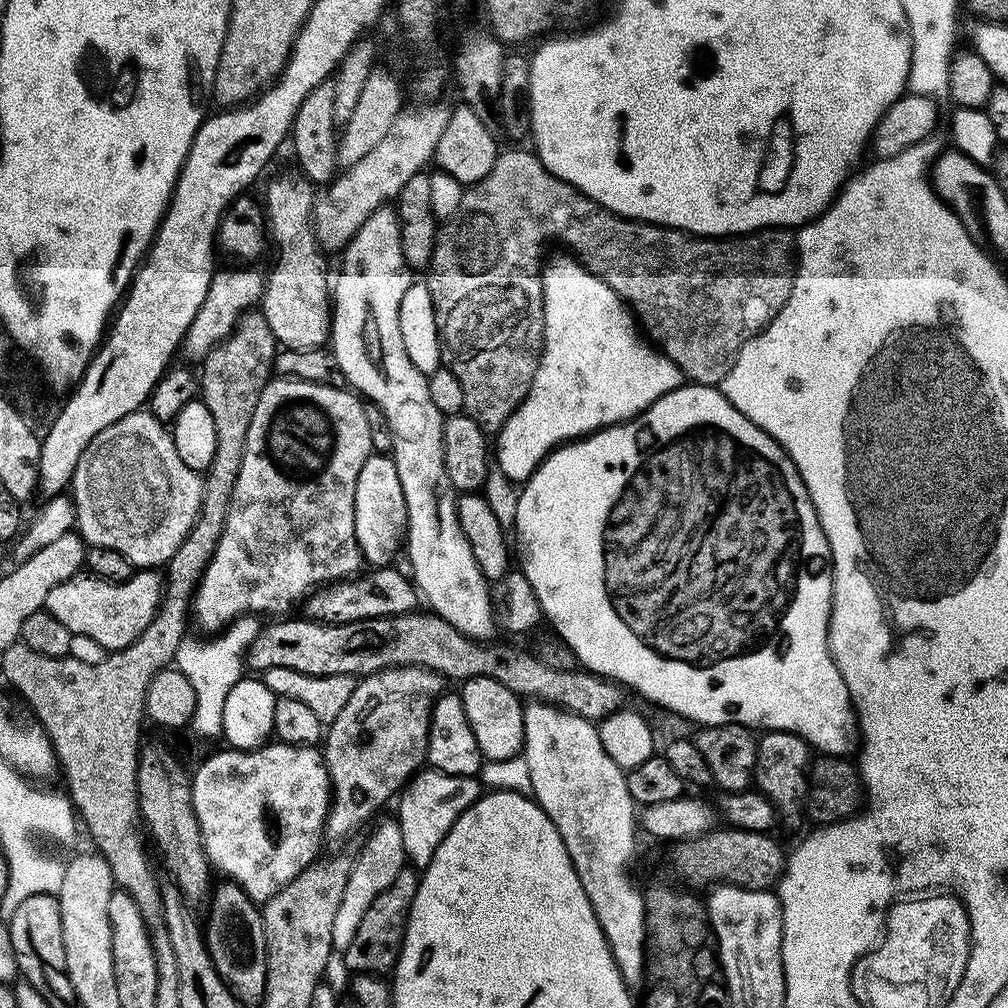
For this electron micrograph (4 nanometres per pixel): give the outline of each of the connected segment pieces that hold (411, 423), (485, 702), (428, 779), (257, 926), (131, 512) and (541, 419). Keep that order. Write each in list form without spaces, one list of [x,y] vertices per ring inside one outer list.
[[[385,206],[374,210],[370,214],[370,218],[366,218],[366,222],[362,222],[362,226],[352,235],[352,240],[347,248],[343,249],[342,257],[344,261],[340,264],[340,273],[335,273],[334,287],[330,292],[332,301],[332,334],[330,337],[330,351],[336,358],[336,366],[341,377],[345,376],[349,380],[347,383],[367,403],[373,404],[378,408],[384,416],[387,424],[387,431],[390,433],[390,444],[392,440],[392,449],[390,455],[397,464],[398,477],[401,478],[402,491],[406,500],[406,514],[408,515],[406,548],[408,544],[408,560],[412,563],[411,579],[414,581],[419,595],[422,597],[429,609],[436,615],[442,617],[446,622],[450,622],[450,626],[454,626],[454,630],[458,630],[462,634],[466,634],[472,640],[491,641],[495,632],[498,632],[496,615],[492,613],[492,593],[490,591],[489,581],[485,580],[482,570],[478,566],[478,562],[474,562],[474,554],[470,554],[470,542],[466,542],[466,534],[462,534],[462,526],[458,522],[458,514],[456,513],[457,493],[452,487],[450,478],[446,478],[446,466],[444,465],[444,455],[442,454],[442,430],[444,429],[444,413],[438,410],[438,406],[434,406],[434,402],[430,398],[428,390],[428,376],[419,372],[415,368],[414,362],[410,360],[406,354],[406,345],[402,340],[402,331],[399,325],[399,310],[402,305],[402,298],[406,295],[406,290],[414,281],[413,269],[409,268],[406,258],[402,254],[402,242],[400,241],[400,219],[396,217],[395,207]]]
[[[470,678],[459,689],[462,706],[466,706],[466,718],[470,718],[470,730],[478,741],[478,750],[485,761],[509,760],[524,750],[524,704],[502,682],[494,678]]]
[[[421,770],[404,785],[399,793],[400,816],[398,823],[402,830],[402,846],[407,863],[417,870],[423,870],[434,858],[434,850],[450,834],[450,826],[468,807],[480,799],[482,784],[476,776],[459,776],[435,770]]]
[[[235,882],[217,883],[207,905],[206,939],[214,966],[237,1000],[245,1005],[259,1005],[264,998],[268,974],[268,943],[264,914],[257,901],[251,900]]]
[[[141,410],[132,412],[126,418],[122,418],[110,426],[106,426],[106,430],[102,430],[102,434],[98,434],[98,438],[94,438],[90,442],[90,446],[86,446],[86,450],[82,450],[82,458],[78,458],[78,466],[72,475],[70,495],[72,503],[76,506],[76,528],[85,545],[93,548],[118,550],[118,554],[125,556],[137,569],[156,570],[161,566],[167,565],[169,558],[178,550],[178,546],[182,546],[186,534],[194,526],[196,515],[202,502],[203,489],[204,482],[201,473],[190,470],[190,466],[186,466],[186,462],[182,462],[182,458],[178,458],[178,450],[172,441],[171,431],[161,421],[157,420],[151,412]]]
[[[575,259],[556,260],[544,272],[542,315],[544,346],[540,364],[520,405],[494,436],[494,460],[513,482],[526,482],[549,452],[601,428],[622,424],[646,411],[658,398],[681,387],[678,366],[657,350],[634,323],[633,313],[618,293]]]

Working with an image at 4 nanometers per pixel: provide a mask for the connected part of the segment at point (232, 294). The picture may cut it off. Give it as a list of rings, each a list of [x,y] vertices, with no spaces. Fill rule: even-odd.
[[[236,266],[240,268],[228,268],[217,271],[210,282],[210,290],[206,294],[206,302],[202,302],[202,310],[194,314],[194,322],[190,322],[190,330],[186,330],[182,345],[182,356],[188,360],[203,361],[206,354],[215,344],[221,342],[236,328],[237,322],[245,312],[255,309],[261,303],[264,294],[265,277],[260,276],[256,268],[244,268],[248,266]]]

